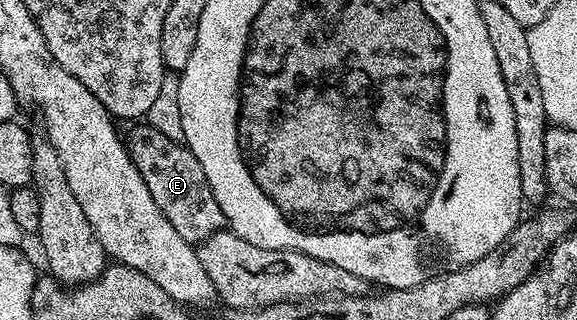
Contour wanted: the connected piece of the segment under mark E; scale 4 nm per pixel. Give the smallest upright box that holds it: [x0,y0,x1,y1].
[128,124,226,244]

